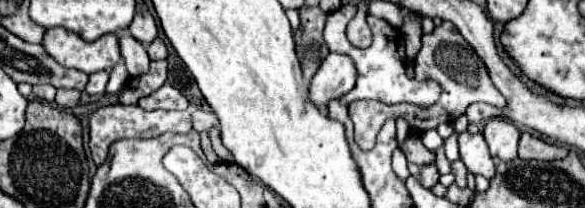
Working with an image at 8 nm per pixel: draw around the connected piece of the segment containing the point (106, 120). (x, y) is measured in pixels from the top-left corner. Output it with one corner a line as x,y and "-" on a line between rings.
106,106
96,110
90,116
90,150
92,150
92,160
96,166
104,164
106,156
108,156
108,148
112,142
122,140
122,138
156,138
164,132
174,132
174,134
186,134
192,130
190,124
190,112
168,112
168,110
142,110
138,106

